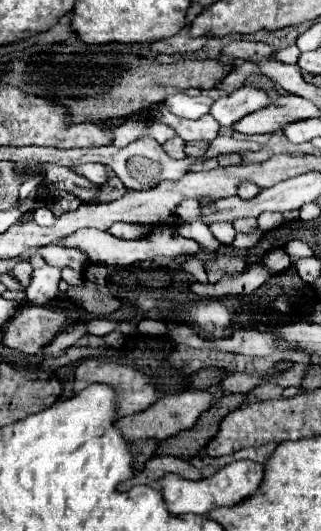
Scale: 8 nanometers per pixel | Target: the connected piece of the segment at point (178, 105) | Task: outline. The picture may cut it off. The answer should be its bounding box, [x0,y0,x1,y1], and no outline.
[166,93,214,119]

